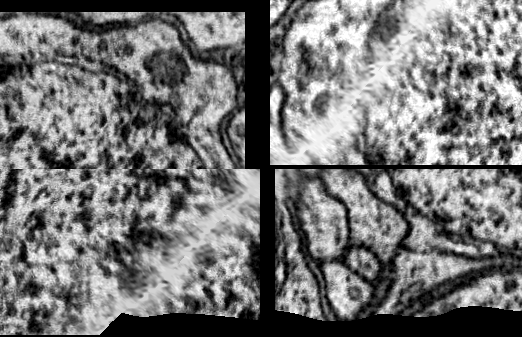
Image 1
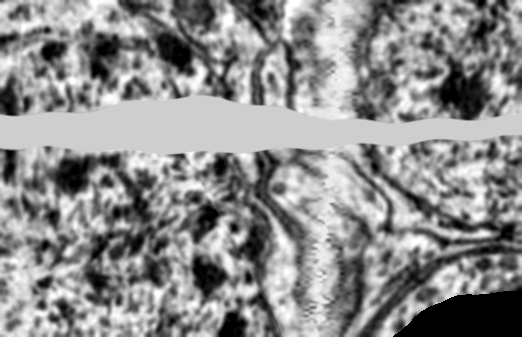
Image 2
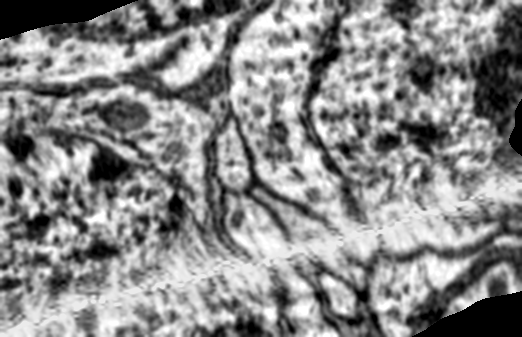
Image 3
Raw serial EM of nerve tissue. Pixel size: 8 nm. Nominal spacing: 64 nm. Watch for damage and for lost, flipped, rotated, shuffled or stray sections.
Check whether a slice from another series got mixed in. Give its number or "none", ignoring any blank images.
none

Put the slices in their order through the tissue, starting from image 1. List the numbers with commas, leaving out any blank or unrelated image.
1, 2, 3

